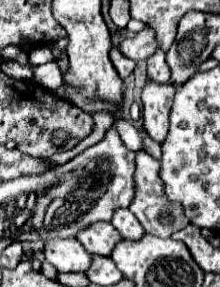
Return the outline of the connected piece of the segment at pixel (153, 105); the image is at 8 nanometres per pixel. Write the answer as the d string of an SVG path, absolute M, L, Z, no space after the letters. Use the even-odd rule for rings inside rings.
M147 81L145 89L143 89L143 129L145 133L157 141L163 143L167 137L167 129L169 129L169 111L173 105L173 95L175 95L175 87L169 85L157 85Z

